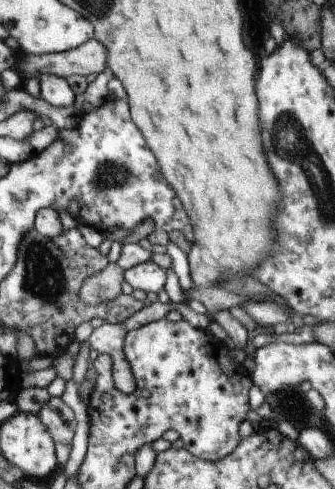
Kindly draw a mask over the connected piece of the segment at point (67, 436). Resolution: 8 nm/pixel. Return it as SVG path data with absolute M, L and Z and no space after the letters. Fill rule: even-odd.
M52 397L42 407L41 413L38 416L46 424L50 434L54 436L58 464L62 468L67 464L67 460L69 460L73 438L75 438L75 432L77 432L75 414L65 404L63 398Z

